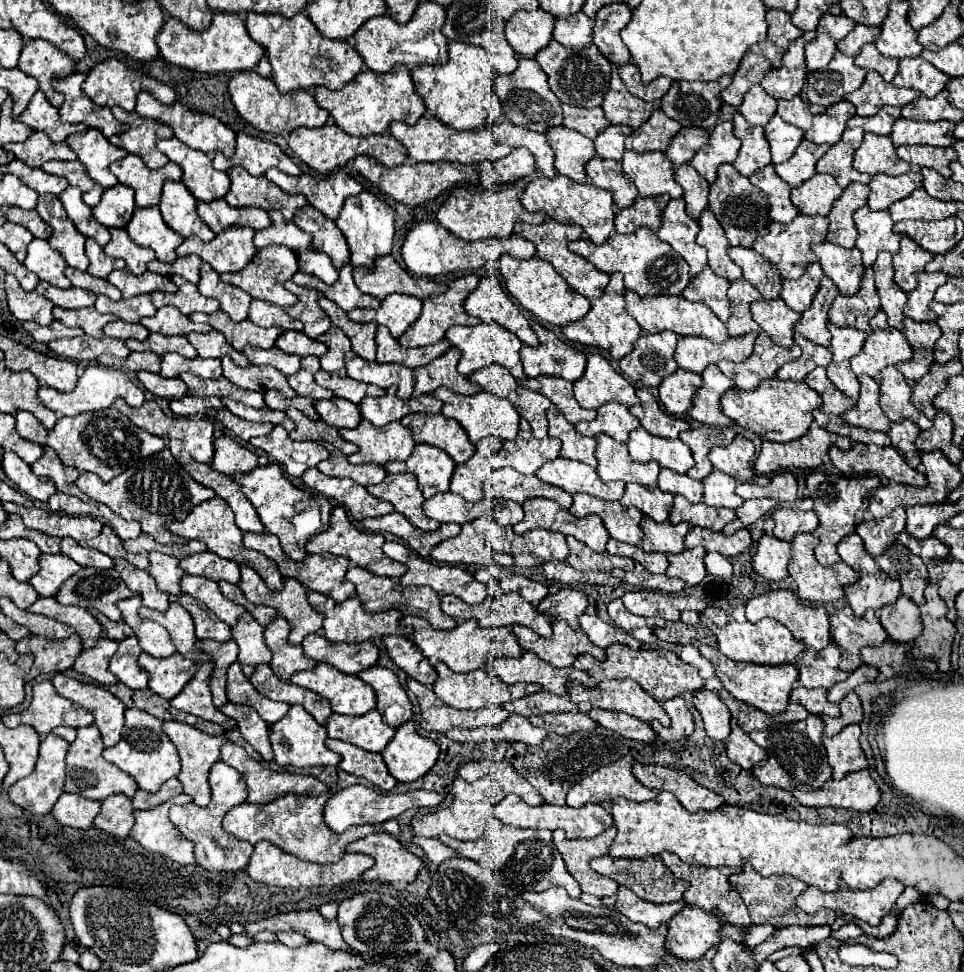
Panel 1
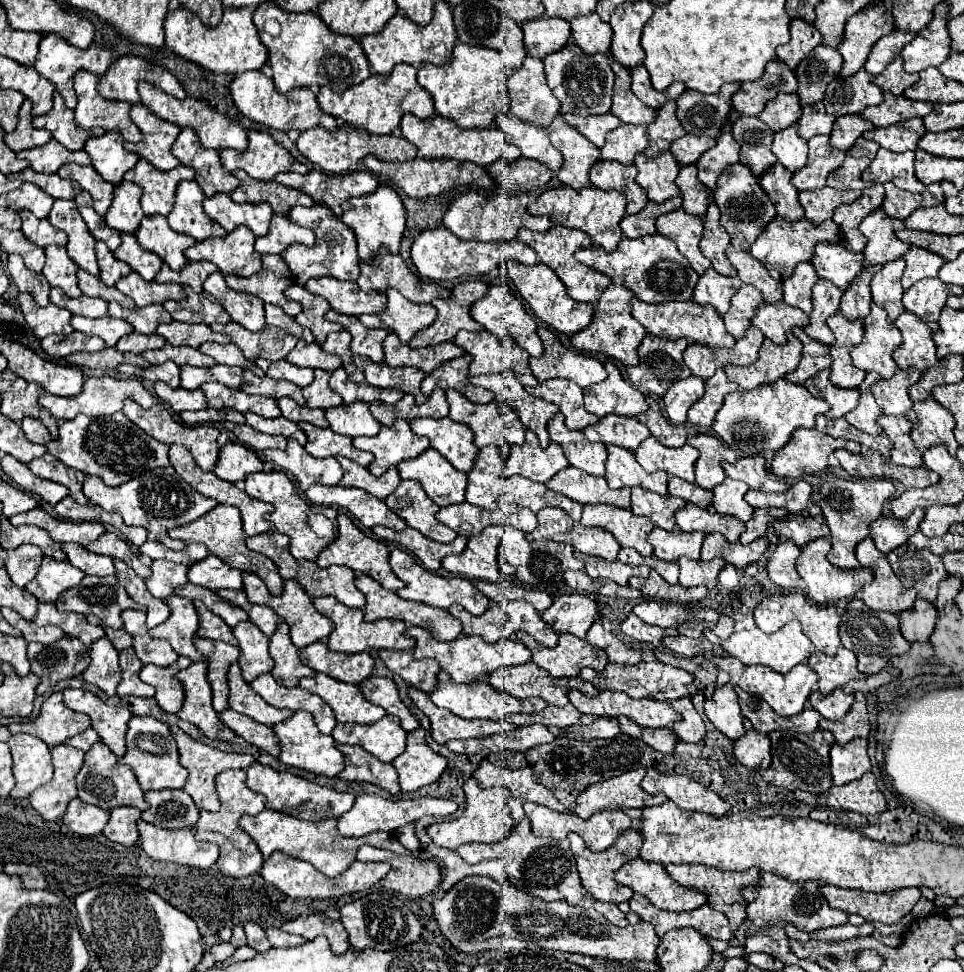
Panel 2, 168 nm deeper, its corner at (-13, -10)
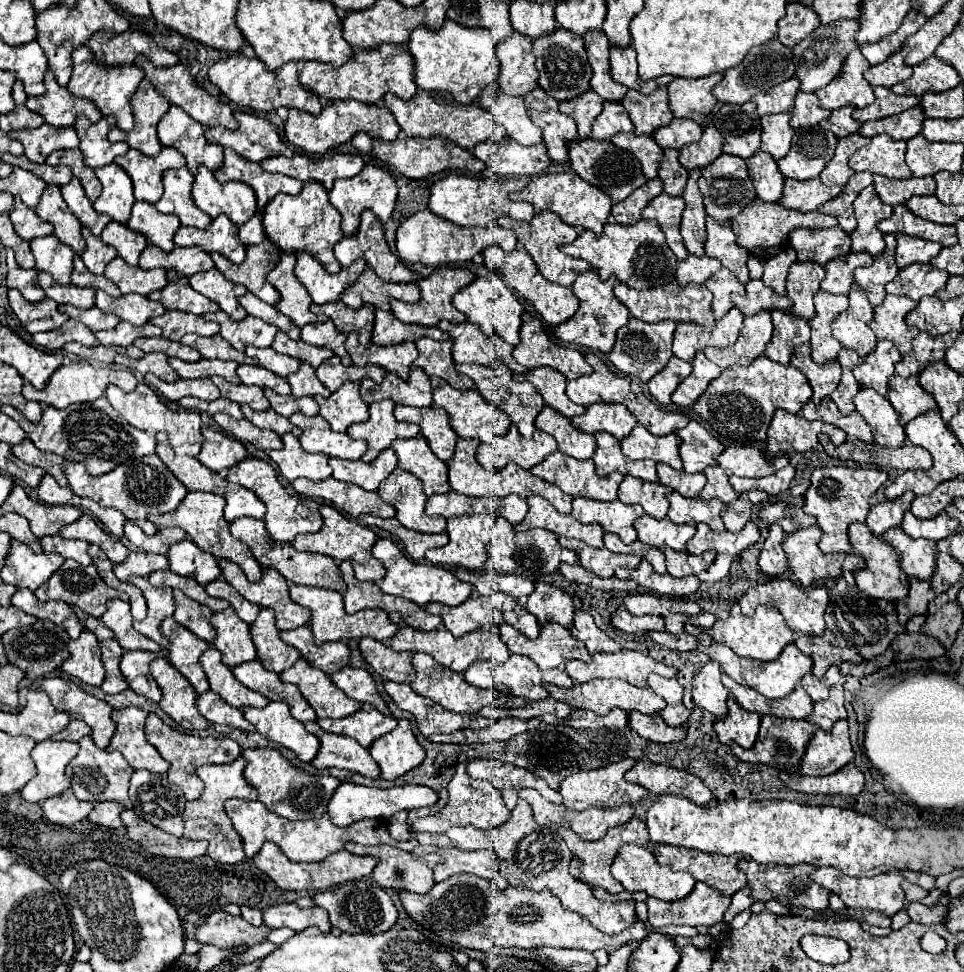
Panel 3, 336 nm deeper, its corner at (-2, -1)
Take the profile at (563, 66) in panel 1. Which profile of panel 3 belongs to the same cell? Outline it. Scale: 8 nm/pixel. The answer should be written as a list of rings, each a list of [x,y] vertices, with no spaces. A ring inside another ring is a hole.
[[[557,28],[551,36],[543,36],[533,42],[533,54],[537,58],[535,66],[539,70],[539,86],[557,102],[573,100],[587,90],[591,90],[591,64],[585,54],[583,38],[575,36],[573,32],[567,32],[563,28]]]

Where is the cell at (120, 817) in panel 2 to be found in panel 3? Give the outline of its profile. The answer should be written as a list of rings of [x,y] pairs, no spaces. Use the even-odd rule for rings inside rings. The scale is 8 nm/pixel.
[[[99,802],[87,818],[93,824],[105,826],[105,828],[119,828],[123,824],[119,818],[121,812],[123,812],[123,806],[119,802]]]

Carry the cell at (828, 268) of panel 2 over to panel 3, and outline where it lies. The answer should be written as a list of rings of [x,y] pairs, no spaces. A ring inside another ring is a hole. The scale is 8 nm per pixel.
[[[797,228],[791,232],[791,246],[797,252],[799,262],[817,262],[825,266],[837,256],[849,254],[851,240],[839,228]]]

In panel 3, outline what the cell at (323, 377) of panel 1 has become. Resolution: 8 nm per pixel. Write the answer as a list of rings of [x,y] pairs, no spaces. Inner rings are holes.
[[[333,356],[331,360],[325,360],[319,368],[317,368],[317,378],[331,390],[339,390],[345,382],[361,382],[365,378],[371,378],[373,382],[381,384],[385,378],[385,370],[379,366],[343,366],[339,356]]]

